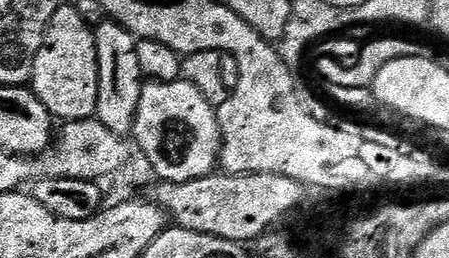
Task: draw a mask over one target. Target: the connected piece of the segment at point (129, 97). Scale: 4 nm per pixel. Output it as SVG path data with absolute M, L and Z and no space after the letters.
M106 19L102 26L97 26L94 42L98 48L97 120L102 121L113 133L133 134L138 120L138 107L142 103L144 84L144 74L138 58L139 38L117 21Z

